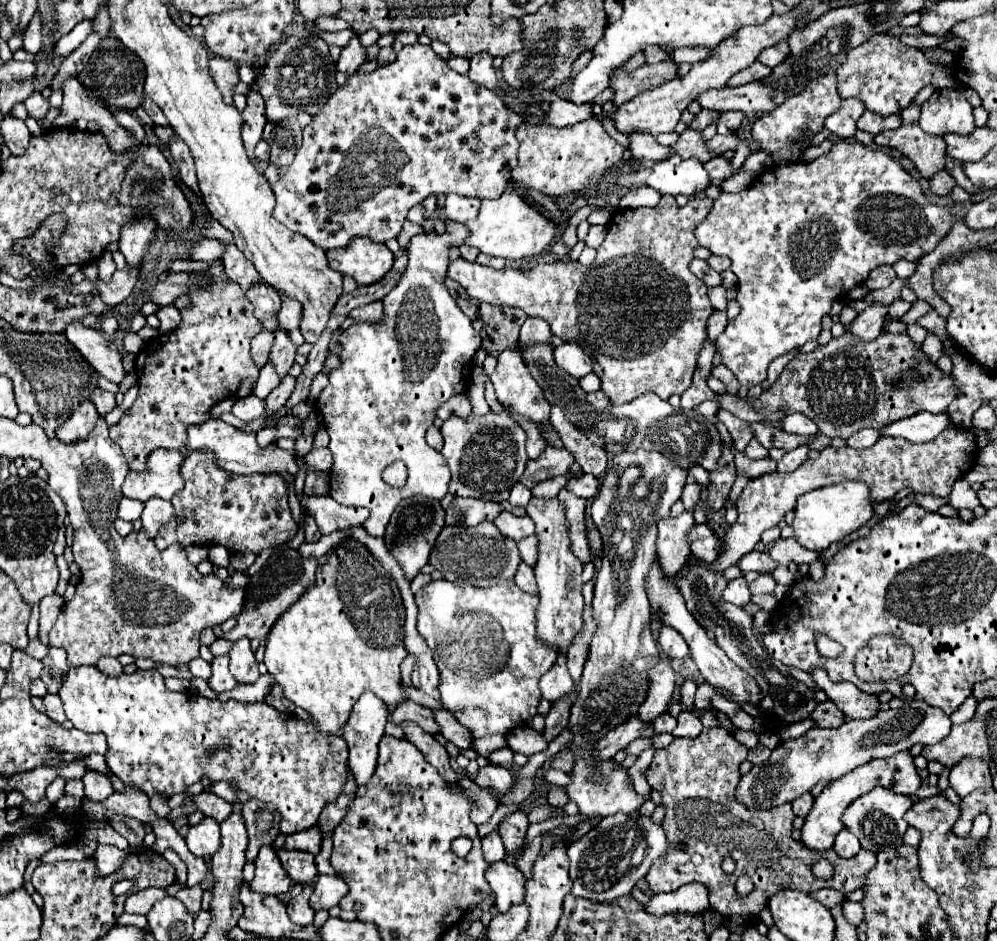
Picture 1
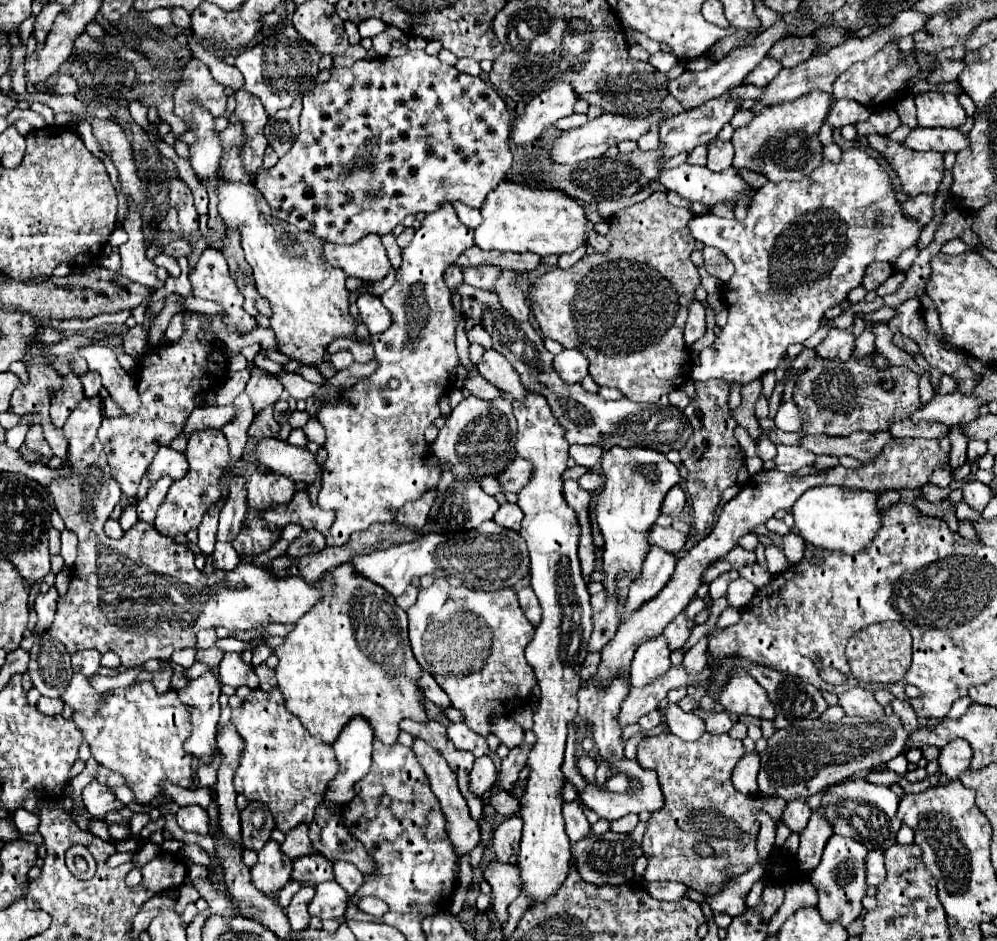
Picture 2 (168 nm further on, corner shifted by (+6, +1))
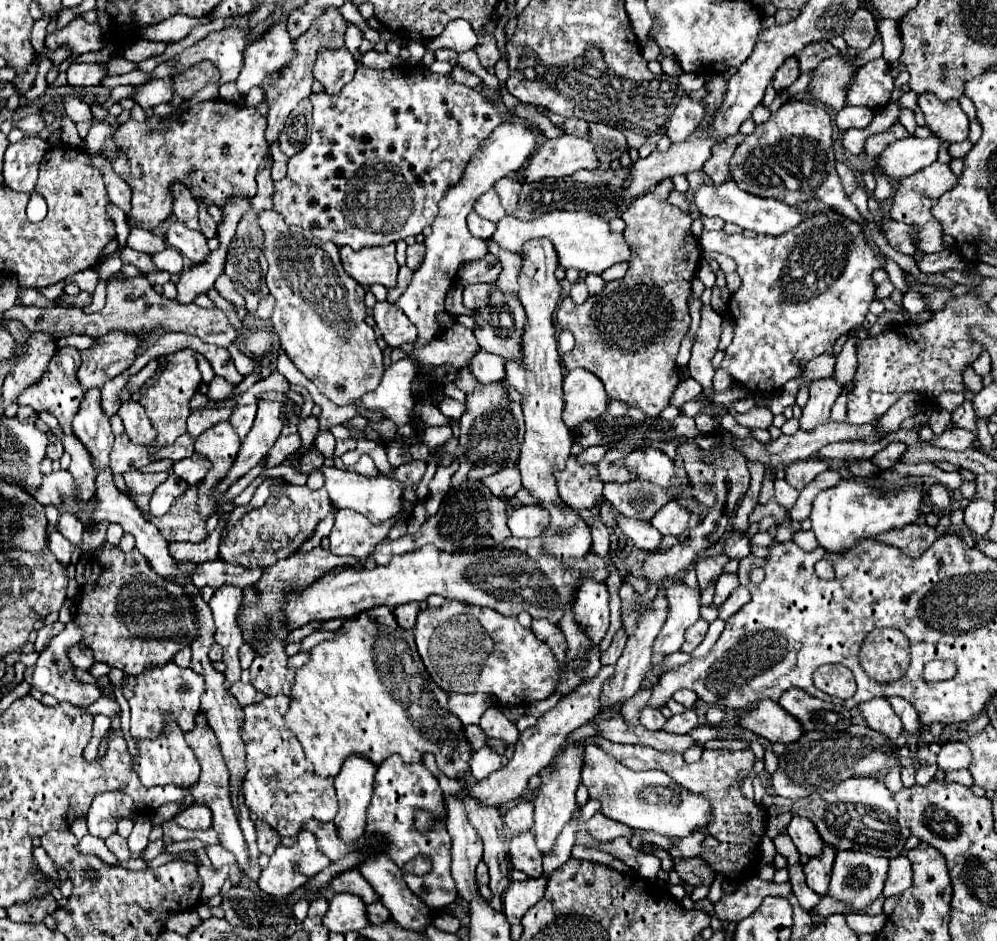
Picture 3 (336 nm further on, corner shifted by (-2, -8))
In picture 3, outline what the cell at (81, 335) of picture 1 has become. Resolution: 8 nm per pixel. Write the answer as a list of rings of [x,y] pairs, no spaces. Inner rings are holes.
[[[126,401],[120,405],[118,415],[124,423],[124,431],[128,433],[130,441],[136,445],[152,445],[156,441],[156,431],[146,417],[146,411],[136,401]]]

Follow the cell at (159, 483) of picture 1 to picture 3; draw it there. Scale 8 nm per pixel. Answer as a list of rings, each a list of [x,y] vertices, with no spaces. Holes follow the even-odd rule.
[[[194,453],[192,457],[174,463],[174,473],[190,485],[200,483],[208,471],[210,471],[210,459],[202,457],[200,453]]]

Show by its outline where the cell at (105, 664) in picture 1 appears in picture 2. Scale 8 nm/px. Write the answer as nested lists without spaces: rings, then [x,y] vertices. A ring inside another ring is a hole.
[[[96,650],[76,652],[72,656],[72,668],[74,668],[74,672],[82,672],[84,676],[94,676],[100,668],[100,658],[102,658],[102,654]]]

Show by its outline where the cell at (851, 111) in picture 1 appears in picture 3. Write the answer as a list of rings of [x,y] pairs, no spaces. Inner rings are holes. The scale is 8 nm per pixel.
[[[844,105],[838,113],[836,113],[836,125],[842,129],[842,131],[848,131],[852,127],[858,127],[858,129],[864,129],[872,123],[874,119],[874,111],[868,109],[868,107],[850,107],[850,105]]]

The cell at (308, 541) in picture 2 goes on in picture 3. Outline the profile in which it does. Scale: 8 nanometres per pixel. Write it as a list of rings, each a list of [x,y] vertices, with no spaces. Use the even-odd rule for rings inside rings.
[[[316,547],[308,553],[294,553],[294,557],[276,561],[274,565],[266,567],[260,581],[254,585],[254,591],[258,595],[258,601],[252,607],[240,607],[240,613],[236,617],[236,623],[242,631],[244,643],[254,649],[254,661],[250,665],[250,683],[262,691],[266,697],[274,695],[286,695],[292,697],[292,683],[294,683],[294,669],[288,667],[288,655],[286,655],[286,637],[290,635],[292,629],[288,629],[288,621],[284,615],[284,593],[288,591],[300,591],[310,587],[314,581],[318,581],[322,575],[328,571],[340,567],[340,565],[350,565],[352,569],[362,569],[360,561],[354,557],[338,557],[330,551],[324,551],[322,547]]]

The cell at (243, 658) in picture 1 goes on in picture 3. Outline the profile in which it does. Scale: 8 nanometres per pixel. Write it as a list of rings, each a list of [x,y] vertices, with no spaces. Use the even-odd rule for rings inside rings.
[[[236,681],[232,687],[230,687],[234,699],[240,703],[240,707],[246,707],[250,703],[260,703],[264,699],[262,693],[258,693],[250,683],[242,683],[242,681]]]

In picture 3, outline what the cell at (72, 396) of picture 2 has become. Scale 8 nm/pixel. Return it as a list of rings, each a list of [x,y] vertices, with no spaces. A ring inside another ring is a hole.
[[[76,347],[58,349],[54,353],[54,357],[50,359],[50,363],[48,363],[44,375],[40,377],[40,381],[26,387],[16,399],[18,405],[26,405],[30,409],[38,407],[38,411],[48,411],[50,415],[54,415],[66,435],[72,433],[72,419],[78,413],[78,405],[80,405],[82,393],[84,393],[84,389],[82,389],[82,385],[78,383],[78,377],[76,377],[78,361],[80,361],[80,351]]]

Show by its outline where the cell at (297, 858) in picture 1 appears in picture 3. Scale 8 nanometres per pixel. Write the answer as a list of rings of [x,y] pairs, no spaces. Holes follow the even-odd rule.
[[[360,871],[342,873],[342,877],[340,877],[340,893],[342,893],[342,891],[348,891],[348,893],[354,893],[354,895],[362,897],[362,901],[364,901],[366,905],[370,905],[370,903],[374,903],[374,901],[380,899]]]

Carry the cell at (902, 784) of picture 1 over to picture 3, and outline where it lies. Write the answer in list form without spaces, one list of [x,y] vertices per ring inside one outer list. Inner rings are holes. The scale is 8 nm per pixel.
[[[824,845],[822,855],[812,857],[812,859],[804,865],[806,883],[808,883],[808,887],[810,887],[812,891],[816,891],[820,897],[824,897],[826,891],[828,891],[834,857],[836,857],[836,849],[830,849],[830,845]]]

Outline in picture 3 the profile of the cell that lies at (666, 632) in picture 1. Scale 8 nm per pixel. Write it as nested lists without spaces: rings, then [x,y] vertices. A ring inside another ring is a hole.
[[[700,619],[700,621],[694,623],[690,629],[686,629],[686,641],[684,641],[684,645],[682,645],[680,651],[690,653],[694,647],[698,647],[698,645],[702,643],[706,631],[708,631],[708,623],[706,623],[704,619]]]

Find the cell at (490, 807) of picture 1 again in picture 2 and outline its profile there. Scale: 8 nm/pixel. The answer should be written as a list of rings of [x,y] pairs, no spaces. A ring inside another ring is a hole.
[[[490,756],[476,758],[474,768],[470,772],[468,790],[482,800],[482,796],[492,788],[492,784],[496,782],[496,778],[498,778],[498,772],[496,772],[496,766],[494,766],[492,758]]]

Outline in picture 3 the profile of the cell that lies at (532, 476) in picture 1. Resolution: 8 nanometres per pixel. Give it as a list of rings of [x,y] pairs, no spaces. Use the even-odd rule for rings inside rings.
[[[506,467],[500,473],[494,473],[490,477],[484,477],[482,483],[496,497],[502,497],[502,499],[512,499],[522,489],[522,481],[518,477],[518,469],[516,467]]]

